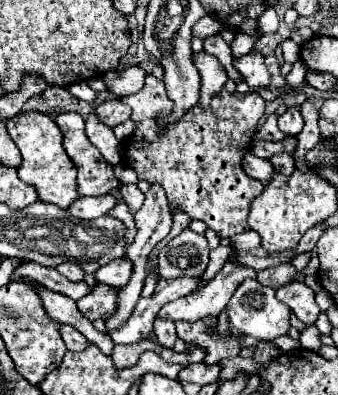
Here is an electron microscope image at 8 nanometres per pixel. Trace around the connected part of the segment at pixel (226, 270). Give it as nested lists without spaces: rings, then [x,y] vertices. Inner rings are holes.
[[[226,263],[206,287],[166,303],[158,317],[170,321],[200,321],[206,317],[218,317],[224,311],[228,297],[232,297],[236,285],[240,285],[240,281],[246,277],[256,277],[256,271],[244,265]]]

